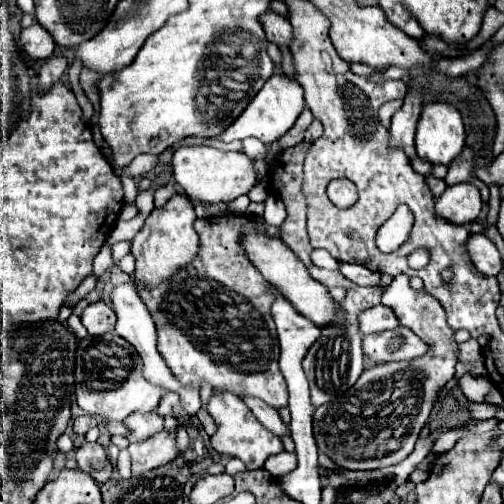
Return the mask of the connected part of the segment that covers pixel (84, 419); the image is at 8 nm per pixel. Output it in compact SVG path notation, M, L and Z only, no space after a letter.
M78 416L78 418L74 420L74 426L72 426L72 428L74 428L76 434L82 434L82 436L84 436L84 434L86 434L92 426L96 426L96 424L98 424L98 420L96 420L94 416Z

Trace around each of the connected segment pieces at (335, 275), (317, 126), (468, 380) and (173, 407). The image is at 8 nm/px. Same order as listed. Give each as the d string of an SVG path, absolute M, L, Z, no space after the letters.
M310 268L310 274L314 280L322 282L327 288L342 287L348 289L353 286L350 280L346 280L340 272L334 272L334 270L324 270L324 268Z
M314 119L304 134L304 142L311 143L322 135L323 126L321 122Z
M464 374L458 380L458 384L460 384L462 392L466 394L466 398L472 402L484 402L486 396L490 394L490 390L494 388L486 376L470 376L470 374Z
M166 392L164 396L162 396L162 402L160 402L160 406L158 406L158 414L160 416L168 416L168 414L172 414L174 418L178 418L178 414L182 412L184 408L182 408L182 402L180 402L180 396L176 394L176 392Z

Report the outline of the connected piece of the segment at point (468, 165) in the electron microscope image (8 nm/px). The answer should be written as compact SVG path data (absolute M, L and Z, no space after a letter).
M466 148L466 154L456 158L454 164L448 166L448 176L444 178L444 182L446 182L446 186L470 182L480 190L482 198L488 200L488 186L480 178L474 176L474 152L472 152L472 148Z

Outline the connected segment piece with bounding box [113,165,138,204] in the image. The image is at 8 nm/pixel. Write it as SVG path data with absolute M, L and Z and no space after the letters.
M113 165L114 173L120 177L124 191L124 202L126 204L133 204L138 195L138 189L134 180L130 177L123 175L122 168Z

